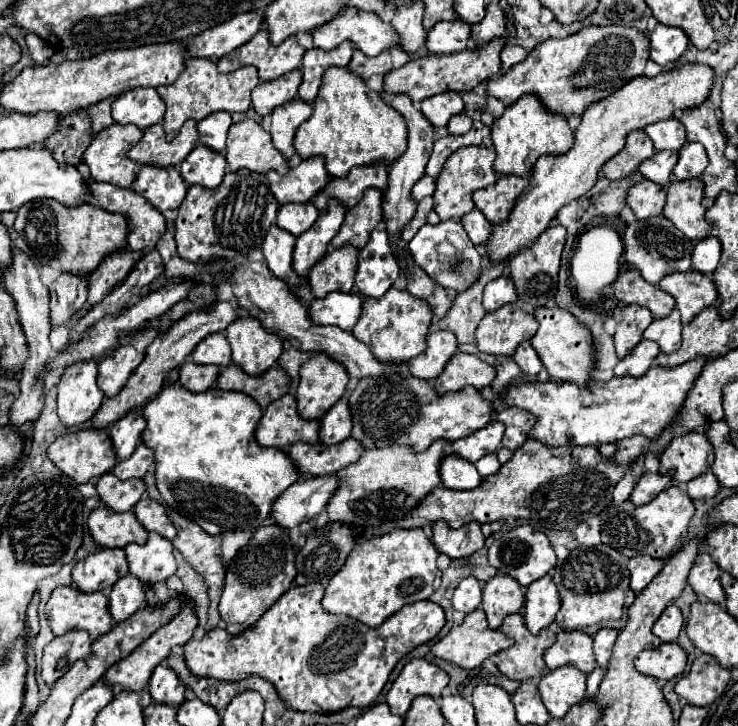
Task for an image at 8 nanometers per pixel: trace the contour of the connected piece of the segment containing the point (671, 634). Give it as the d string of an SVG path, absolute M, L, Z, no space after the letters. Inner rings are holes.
M669 605L663 615L653 625L653 633L663 641L677 641L677 635L683 627L683 615L677 605Z

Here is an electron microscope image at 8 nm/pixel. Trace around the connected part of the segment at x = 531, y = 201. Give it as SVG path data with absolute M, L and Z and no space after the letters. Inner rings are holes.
M685 63L681 67L661 71L657 77L635 77L609 97L591 103L583 113L579 129L575 131L573 147L563 155L539 157L531 171L531 183L517 199L509 221L493 227L493 235L487 243L491 261L503 261L529 247L549 227L551 219L563 205L585 195L595 185L601 165L625 147L625 137L631 131L645 129L649 123L671 119L679 111L705 103L713 89L713 77L715 71L709 65Z

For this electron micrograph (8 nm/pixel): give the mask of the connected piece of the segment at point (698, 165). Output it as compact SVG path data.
M685 143L679 151L679 161L673 169L677 179L695 179L701 177L707 167L705 149L699 143Z

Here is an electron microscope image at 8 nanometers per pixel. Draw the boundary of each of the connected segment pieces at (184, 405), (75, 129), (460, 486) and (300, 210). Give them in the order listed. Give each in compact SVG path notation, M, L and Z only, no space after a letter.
M169 385L163 387L159 397L147 403L143 411L147 427L141 439L155 451L155 479L163 501L183 517L197 521L209 535L257 529L263 521L271 519L275 499L301 479L297 465L285 451L261 447L255 441L255 427L263 411L257 401L245 393L221 389L191 393L181 385Z
M83 111L81 115L75 113L65 115L57 133L53 133L45 141L45 149L51 149L57 161L77 165L89 143L91 143L89 117L87 111Z
M449 455L443 459L441 479L447 489L455 489L455 491L471 491L471 489L479 487L483 481L483 477L475 469L475 465L457 455Z
M311 201L309 203L285 203L279 207L277 225L297 237L303 231L307 231L315 223L317 217L319 217L319 211Z

